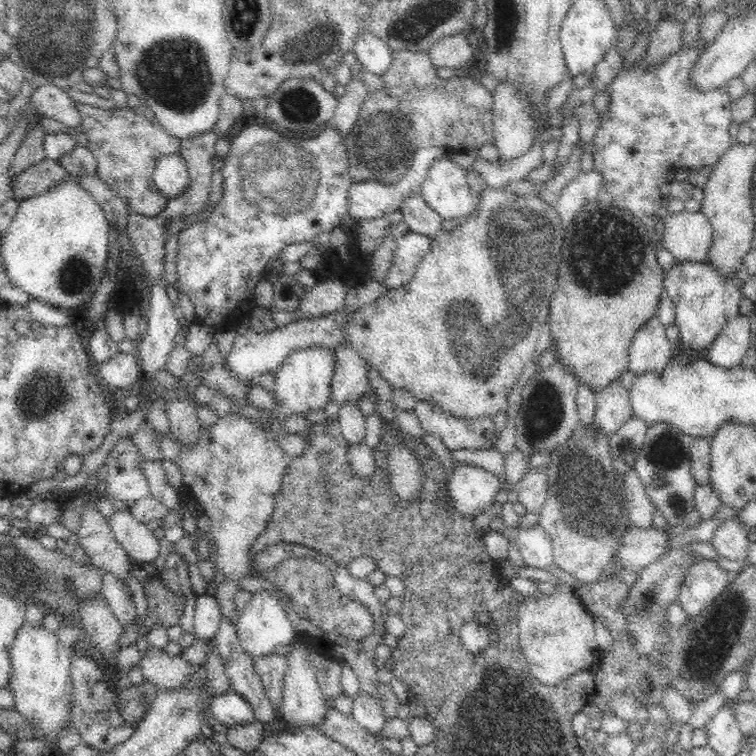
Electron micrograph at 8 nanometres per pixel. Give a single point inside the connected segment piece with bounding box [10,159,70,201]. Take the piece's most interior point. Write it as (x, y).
(38, 179)

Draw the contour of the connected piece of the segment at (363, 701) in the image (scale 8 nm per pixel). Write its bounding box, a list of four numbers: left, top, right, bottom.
[351,692,386,738]

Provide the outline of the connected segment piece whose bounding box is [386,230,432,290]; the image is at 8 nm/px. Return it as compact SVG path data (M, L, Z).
M413 231L398 233L392 273L386 284L388 290L401 288L412 282L419 264L430 253L431 242L426 235Z

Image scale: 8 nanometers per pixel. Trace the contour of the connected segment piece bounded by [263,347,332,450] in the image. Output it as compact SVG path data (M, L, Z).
M324 347L297 351L286 360L280 370L274 373L275 389L273 390L274 406L271 408L272 417L264 426L268 438L282 450L282 438L291 436L293 433L286 428L288 420L298 416L307 420L308 414L325 410L331 401L331 372L332 350Z

